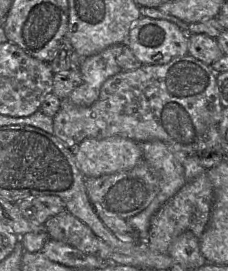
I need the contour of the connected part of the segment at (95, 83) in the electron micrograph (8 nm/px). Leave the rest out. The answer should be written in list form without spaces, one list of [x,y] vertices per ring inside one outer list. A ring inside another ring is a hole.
[[[112,45],[98,54],[82,58],[79,66],[81,83],[65,100],[77,106],[92,105],[98,99],[103,83],[122,71],[117,58],[123,46]]]

